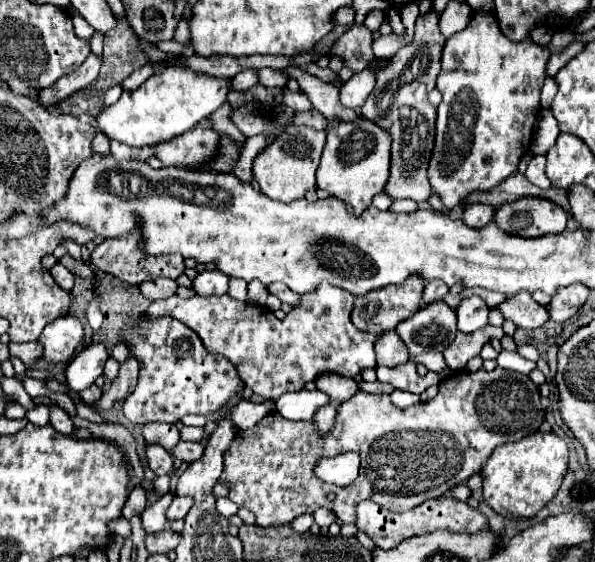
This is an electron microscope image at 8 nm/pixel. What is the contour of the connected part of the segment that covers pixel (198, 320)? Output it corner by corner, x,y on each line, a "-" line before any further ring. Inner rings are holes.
322,282
314,292
302,296
302,304
278,320
268,308
238,302
230,296
192,296
188,300
172,296
152,302
142,314
148,318
176,318
192,328
208,352
226,356
238,370
240,378
254,394
262,398
280,398
286,392
302,390
306,382
324,372
358,376
362,368
374,368
376,334
360,332
350,322
354,296
348,290

